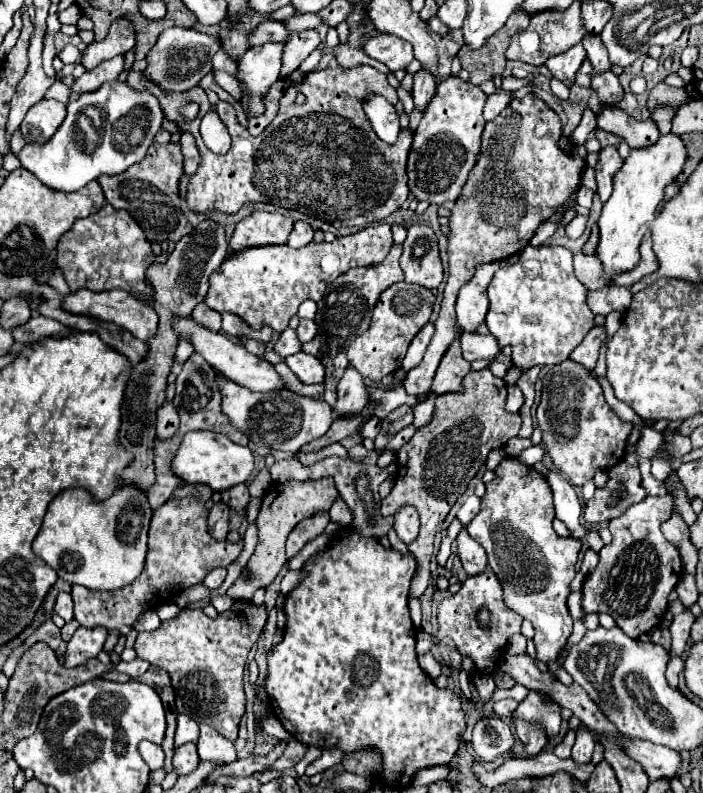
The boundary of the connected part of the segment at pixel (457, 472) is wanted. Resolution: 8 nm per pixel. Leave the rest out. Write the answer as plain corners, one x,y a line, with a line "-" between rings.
490,369
470,371
462,379
460,393
438,395
432,421
420,427
414,437
396,453
398,477
392,493
382,499
382,515
394,515
404,505
416,507
420,515
420,535
412,545
408,545
418,563
410,587
412,597
420,597
428,587
434,537
438,531
442,531
442,523
452,505
468,489
468,483
476,477
476,473
486,465
488,453
496,447
504,447
506,441
516,437
520,431
520,415
504,409
506,395
506,383

